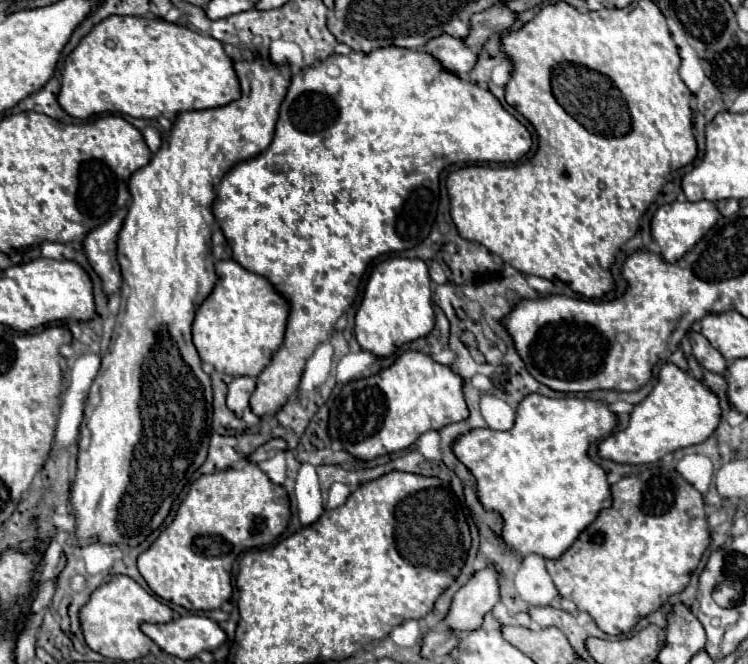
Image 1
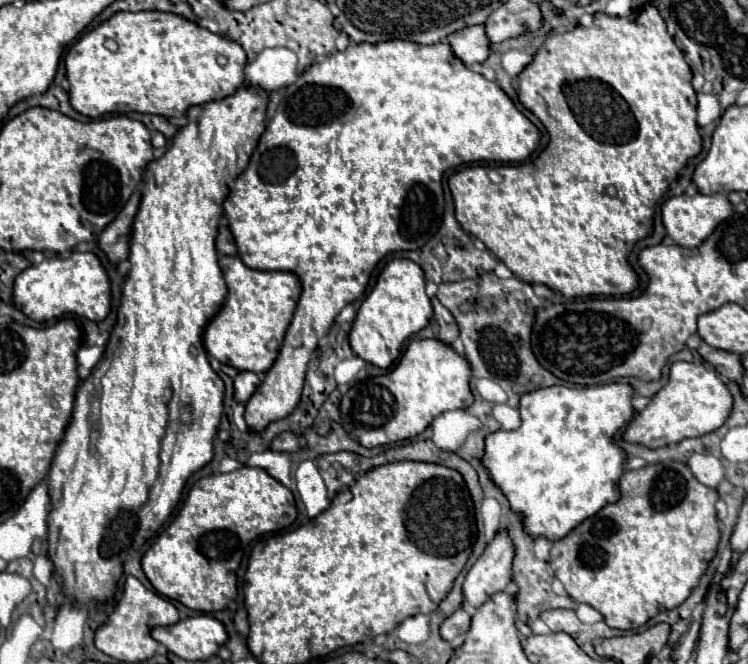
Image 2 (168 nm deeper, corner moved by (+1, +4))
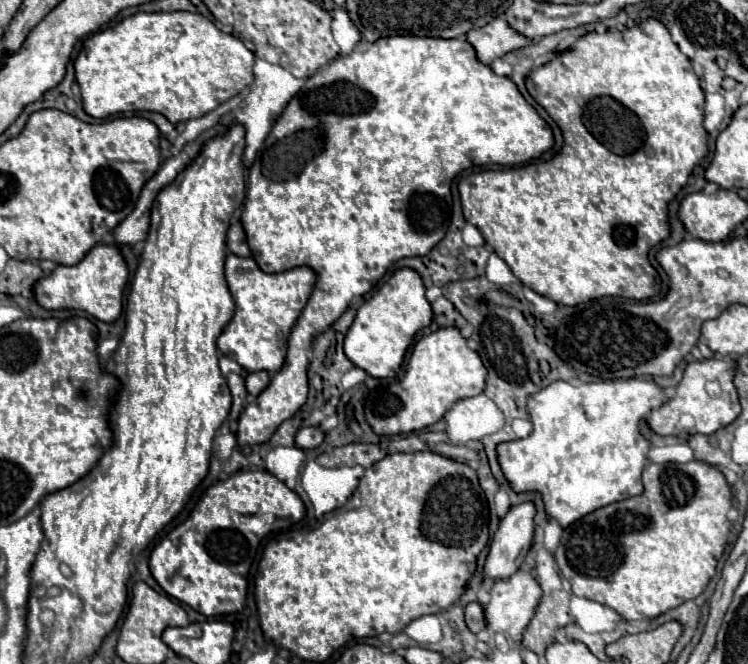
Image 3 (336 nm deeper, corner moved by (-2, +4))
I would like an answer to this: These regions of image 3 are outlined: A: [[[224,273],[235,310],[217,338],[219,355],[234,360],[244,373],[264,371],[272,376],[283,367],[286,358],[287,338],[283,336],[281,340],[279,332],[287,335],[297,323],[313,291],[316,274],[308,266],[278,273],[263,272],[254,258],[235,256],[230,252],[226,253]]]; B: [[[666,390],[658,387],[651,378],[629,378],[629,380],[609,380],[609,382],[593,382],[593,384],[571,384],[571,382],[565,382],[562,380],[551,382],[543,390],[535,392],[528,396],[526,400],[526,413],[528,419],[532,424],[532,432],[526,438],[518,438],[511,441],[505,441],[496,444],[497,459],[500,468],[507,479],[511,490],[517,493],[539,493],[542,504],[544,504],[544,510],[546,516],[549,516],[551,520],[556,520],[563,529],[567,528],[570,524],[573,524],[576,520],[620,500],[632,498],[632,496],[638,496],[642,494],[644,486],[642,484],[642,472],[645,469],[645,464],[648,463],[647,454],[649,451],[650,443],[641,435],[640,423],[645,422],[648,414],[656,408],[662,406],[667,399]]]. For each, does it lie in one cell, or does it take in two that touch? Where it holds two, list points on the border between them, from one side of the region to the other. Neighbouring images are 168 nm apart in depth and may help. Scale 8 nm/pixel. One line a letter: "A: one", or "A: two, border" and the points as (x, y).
A: one
B: one

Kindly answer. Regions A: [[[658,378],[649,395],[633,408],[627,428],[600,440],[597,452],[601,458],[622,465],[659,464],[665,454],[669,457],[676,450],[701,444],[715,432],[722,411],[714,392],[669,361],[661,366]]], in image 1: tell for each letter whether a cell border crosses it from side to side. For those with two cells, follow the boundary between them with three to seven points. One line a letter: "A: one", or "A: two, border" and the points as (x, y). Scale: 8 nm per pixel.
A: one

